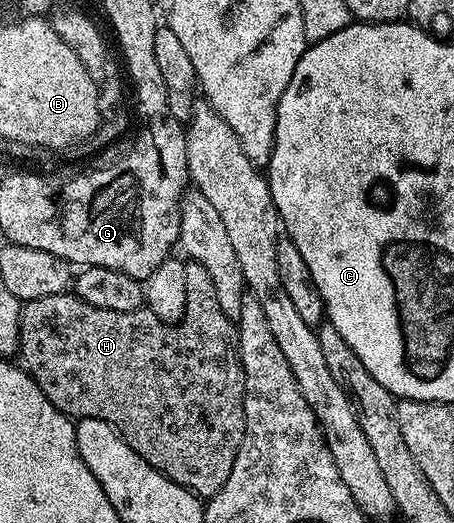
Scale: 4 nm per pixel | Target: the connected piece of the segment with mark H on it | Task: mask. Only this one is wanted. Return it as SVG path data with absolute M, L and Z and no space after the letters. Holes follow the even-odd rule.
M191 260L186 263L185 275L185 288L187 288L185 310L183 318L174 325L168 325L148 308L140 308L129 312L115 312L94 307L93 304L86 303L85 300L76 297L71 292L58 294L57 296L45 296L28 302L22 307L19 315L18 357L27 373L41 388L41 392L45 392L45 396L62 414L66 414L75 420L80 418L105 420L145 461L153 464L153 468L157 468L165 476L169 476L169 480L181 484L186 490L192 490L200 498L206 500L222 495L225 480L229 480L229 472L233 472L233 460L237 460L237 452L243 443L243 433L247 427L244 412L244 372L239 358L238 327L221 310L220 301L218 301L215 293L215 285L209 272L199 261ZM163 382L167 382L167 386L183 386L183 390L175 390L175 394L171 394L171 398L183 398L183 410L179 410L179 414L183 414L183 418L171 418L171 422L167 422L167 418L163 418ZM171 426L179 426L179 434L175 434L175 430L171 430Z

